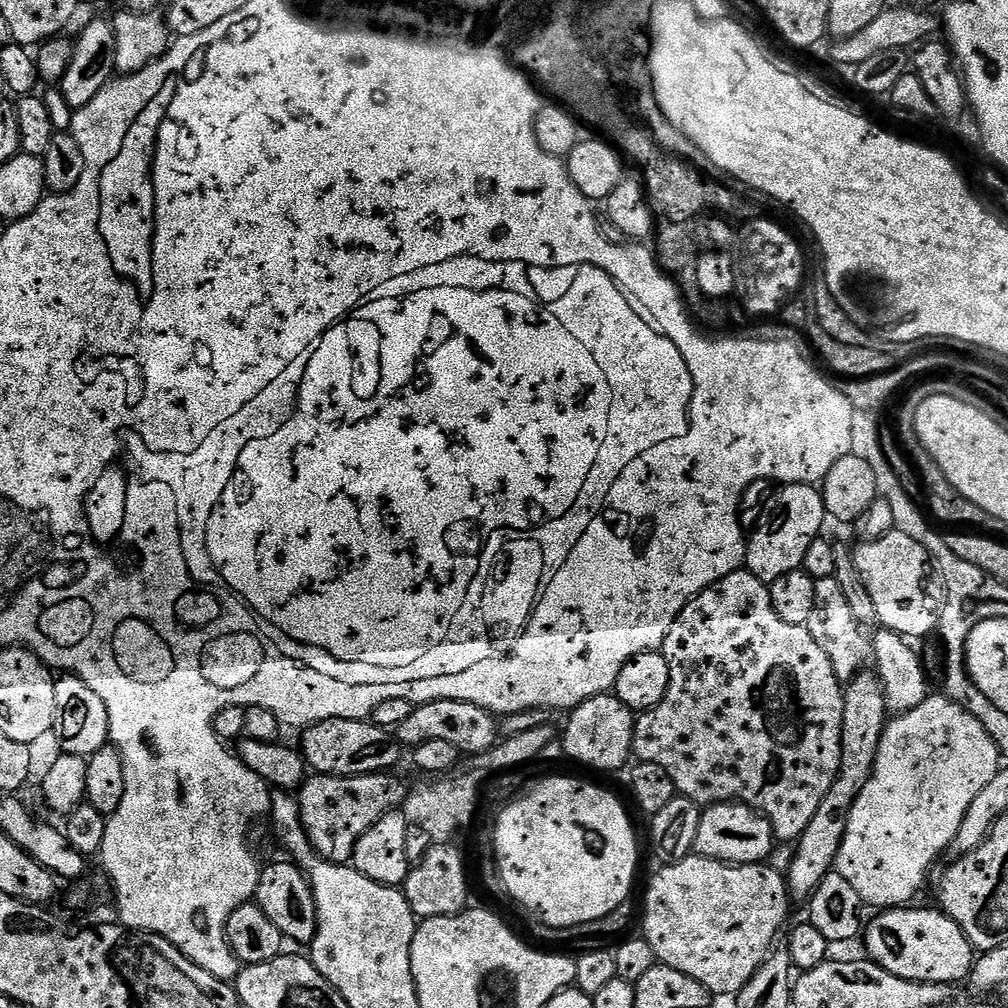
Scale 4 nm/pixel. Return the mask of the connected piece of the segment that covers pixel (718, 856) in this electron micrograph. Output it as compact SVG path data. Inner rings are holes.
M733 802L730 804L710 804L700 813L698 838L694 838L695 855L711 860L720 860L723 864L762 864L771 857L772 849L777 847L776 835L772 833L772 824L761 812L755 812L750 806Z

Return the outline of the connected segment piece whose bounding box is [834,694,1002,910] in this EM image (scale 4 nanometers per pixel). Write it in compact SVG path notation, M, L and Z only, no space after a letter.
M930 694L921 704L914 706L914 710L893 715L884 726L870 782L866 782L852 807L844 841L836 855L835 871L858 890L867 907L869 904L876 908L872 910L911 905L932 863L951 849L958 826L962 826L966 810L970 810L970 802L982 794L983 788L1001 767L1000 750L985 726L947 695Z

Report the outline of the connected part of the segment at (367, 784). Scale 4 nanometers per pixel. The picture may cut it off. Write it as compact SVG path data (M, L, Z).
M375 772L369 776L321 776L312 774L305 779L298 789L301 826L305 828L305 832L317 854L334 864L347 865L351 861L362 834L366 834L366 830L370 830L370 826L374 826L374 822L378 822L378 818L397 811L410 793L410 788L407 788L398 777L392 775L396 774L389 774L388 772Z

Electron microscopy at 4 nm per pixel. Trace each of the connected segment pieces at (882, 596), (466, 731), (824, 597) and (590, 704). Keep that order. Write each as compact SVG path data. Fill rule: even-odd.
M894 530L882 538L865 540L855 546L852 561L858 566L858 574L862 574L862 582L866 582L874 610L878 610L879 623L884 624L887 631L913 641L931 632L933 635L938 628L938 612L935 607L932 609L932 596L924 577L924 567L929 567L930 557L923 543Z
M431 700L417 706L394 735L408 750L422 746L422 742L451 742L465 757L475 758L489 752L498 742L498 720L488 709L470 702Z
M835 576L816 581L814 611L811 612L810 622L806 627L814 642L822 646L826 658L830 658L830 666L834 666L834 674L840 681L849 682L860 675L872 652L872 640L868 637L869 629L858 618L854 618L854 613L850 611L850 602L846 602L846 594L842 594L842 586L838 586Z
M614 694L595 696L567 713L568 725L562 728L564 755L600 772L616 772L633 755L632 739L636 716Z

